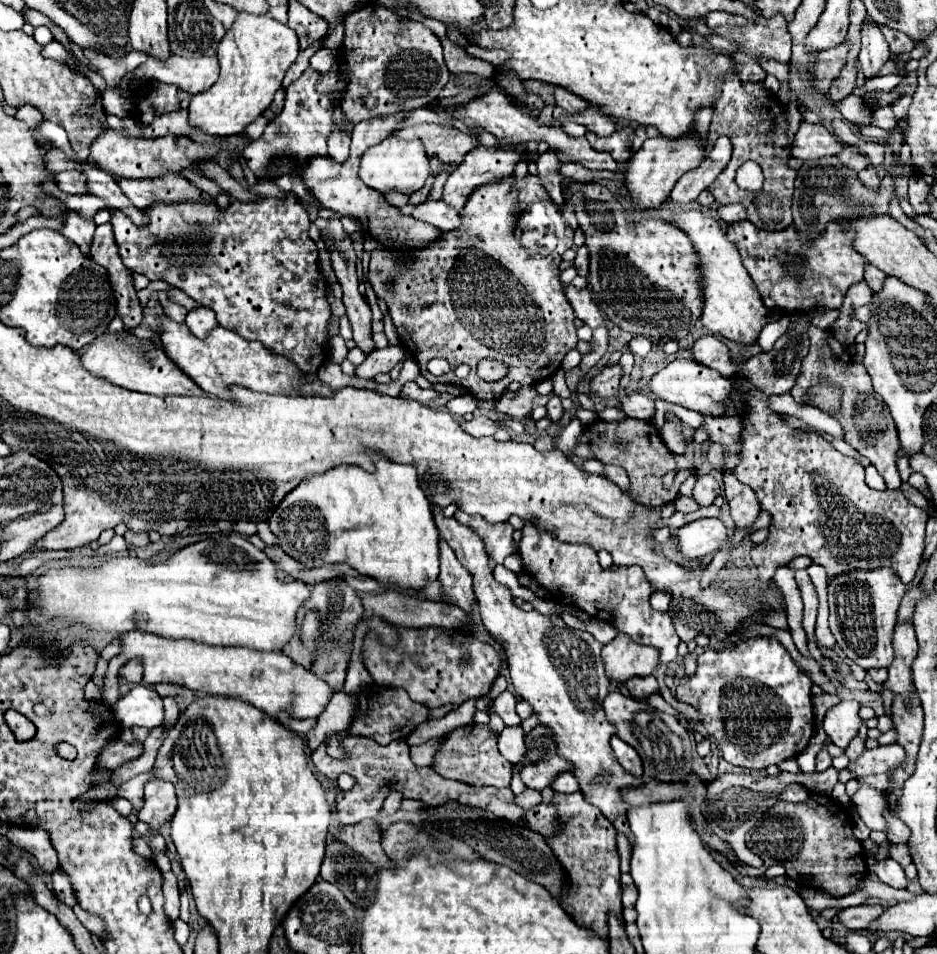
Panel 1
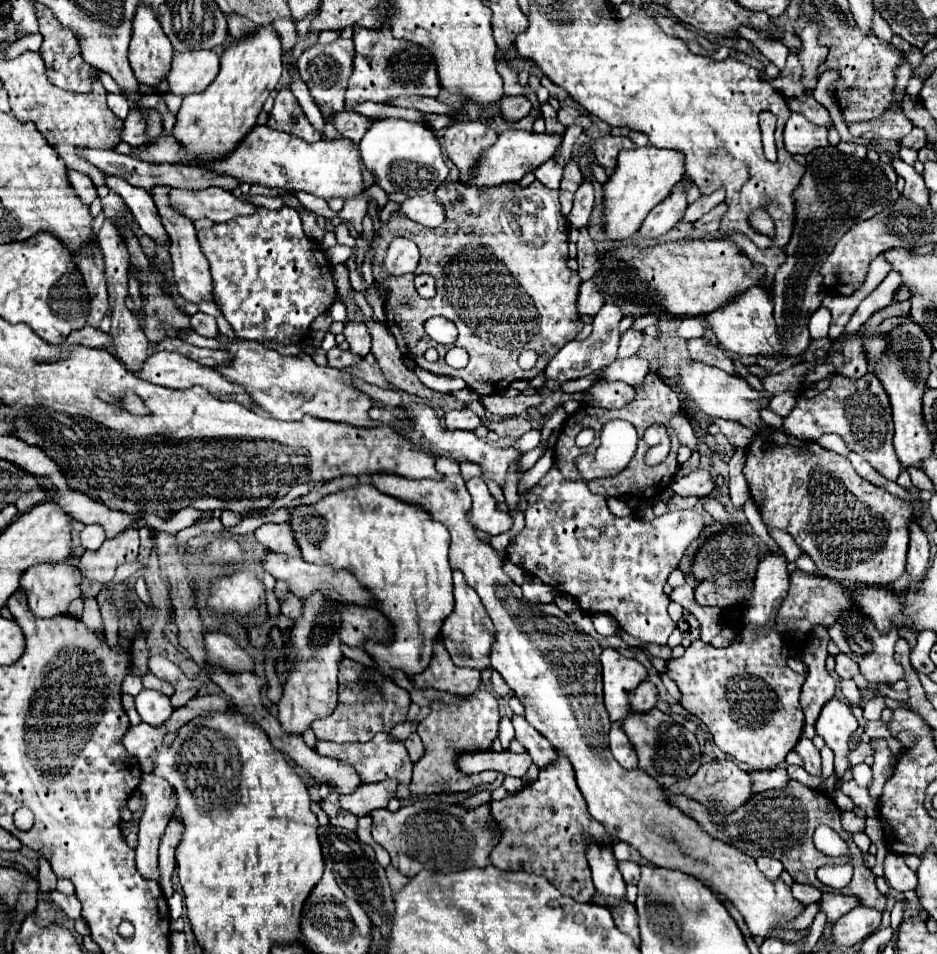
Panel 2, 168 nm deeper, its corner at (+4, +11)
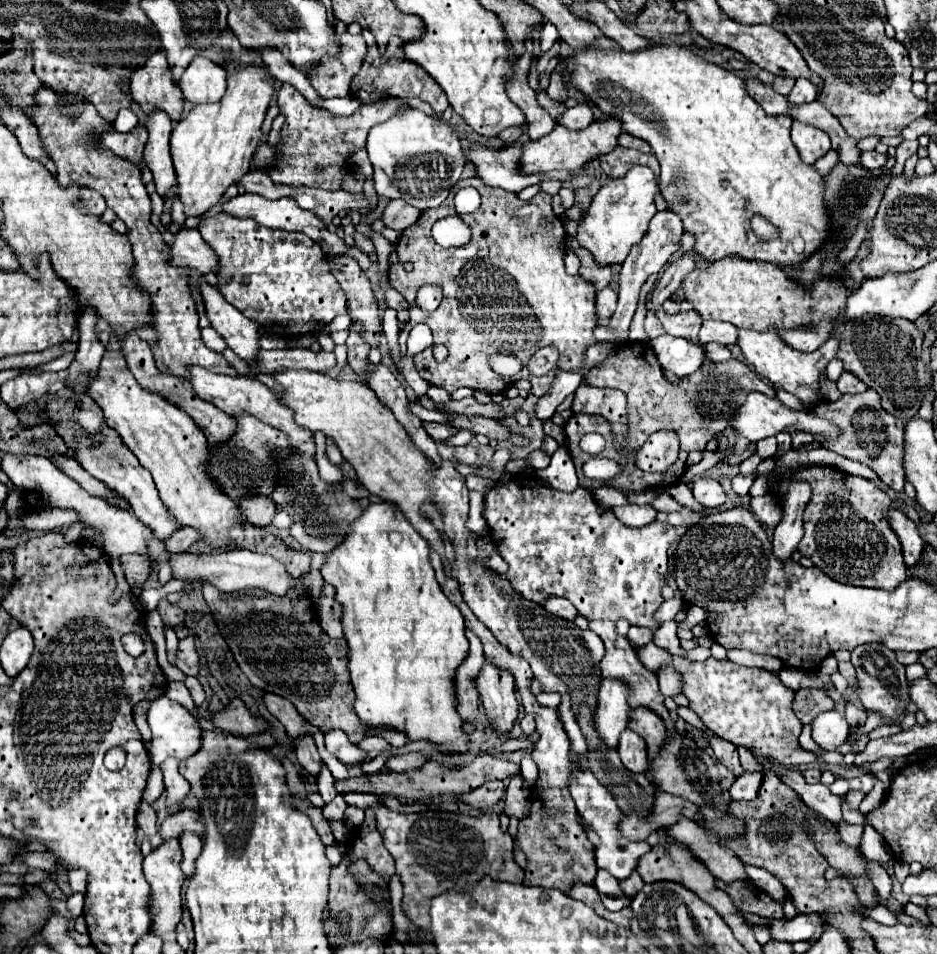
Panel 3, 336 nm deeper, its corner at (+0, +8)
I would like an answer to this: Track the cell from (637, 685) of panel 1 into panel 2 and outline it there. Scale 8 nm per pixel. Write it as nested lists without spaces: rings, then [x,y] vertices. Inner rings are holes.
[[[642,681],[636,689],[634,695],[630,695],[630,707],[634,713],[648,713],[656,707],[658,701],[658,691],[650,681]]]

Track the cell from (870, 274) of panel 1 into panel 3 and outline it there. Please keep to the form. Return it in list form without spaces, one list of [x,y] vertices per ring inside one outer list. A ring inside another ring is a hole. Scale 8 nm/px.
[[[740,328],[738,330],[738,346],[746,358],[748,364],[754,366],[754,370],[768,378],[772,384],[784,388],[786,392],[794,394],[796,398],[802,400],[802,404],[806,408],[816,406],[822,402],[820,396],[820,388],[818,388],[818,378],[820,378],[820,370],[826,368],[826,364],[836,356],[838,346],[840,346],[840,338],[832,336],[826,344],[822,344],[816,352],[804,354],[800,350],[794,350],[790,346],[786,346],[786,342],[782,342],[780,334],[776,328],[768,328],[766,332],[756,332],[756,330],[748,330],[748,328]]]

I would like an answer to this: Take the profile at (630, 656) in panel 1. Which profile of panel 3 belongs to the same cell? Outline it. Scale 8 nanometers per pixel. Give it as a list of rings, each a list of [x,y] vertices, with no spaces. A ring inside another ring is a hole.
[[[604,678],[598,694],[598,712],[594,714],[594,722],[600,736],[610,748],[618,746],[618,736],[628,728],[630,720],[630,704],[628,704],[630,688],[624,686],[620,678]]]

